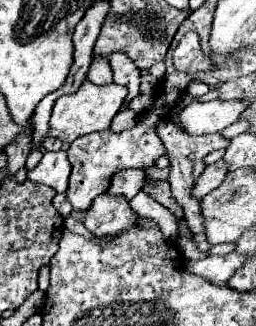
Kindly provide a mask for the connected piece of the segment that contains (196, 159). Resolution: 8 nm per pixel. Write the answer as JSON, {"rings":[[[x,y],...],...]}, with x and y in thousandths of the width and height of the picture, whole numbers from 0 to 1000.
{"rings":[[[637,371],[637,383],[621,383],[621,420],[652,445],[652,482],[668,488],[660,561],[668,561],[676,604],[715,635],[715,647],[723,647],[723,684],[738,690],[738,702],[770,727],[785,727],[801,715],[793,709],[793,660],[785,660],[785,610],[754,604],[754,567],[777,549],[777,537],[793,531],[793,482],[809,469],[824,469],[832,457],[879,457],[895,445],[895,426],[863,420],[855,408],[824,408],[824,414],[746,414],[723,396],[707,396],[699,383],[684,383],[676,371]]]}

